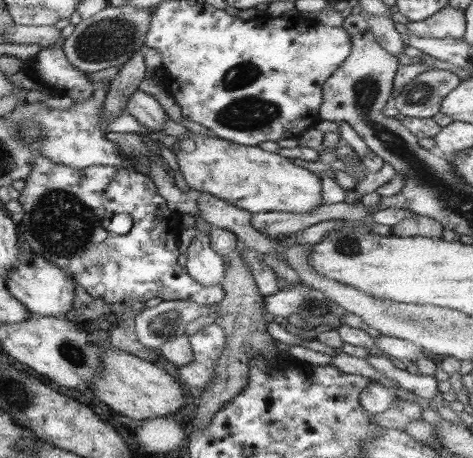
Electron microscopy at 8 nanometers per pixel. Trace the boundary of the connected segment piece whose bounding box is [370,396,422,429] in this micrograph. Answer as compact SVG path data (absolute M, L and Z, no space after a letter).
M397 396L394 398L394 403L386 411L380 414L370 413L370 420L382 429L402 429L410 421L416 419L422 419L420 405Z

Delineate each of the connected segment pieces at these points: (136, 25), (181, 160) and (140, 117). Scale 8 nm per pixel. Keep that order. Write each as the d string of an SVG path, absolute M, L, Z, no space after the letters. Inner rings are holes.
M109 5L91 19L76 25L74 32L63 43L66 59L76 70L84 73L95 73L109 66L122 66L133 54L143 53L146 49L143 43L149 23L149 9Z
M190 131L186 135L178 135L176 143L172 146L172 153L178 161L178 172L191 191L212 193L215 197L222 198L230 204L251 213L257 212L295 212L306 213L314 211L314 208L322 205L322 182L321 177L310 172L306 168L300 168L293 162L274 152L266 152L256 146L244 146L222 137L196 134Z
M142 90L132 94L126 103L126 110L140 124L151 128L154 131L163 130L168 114L158 103L158 100L142 92Z

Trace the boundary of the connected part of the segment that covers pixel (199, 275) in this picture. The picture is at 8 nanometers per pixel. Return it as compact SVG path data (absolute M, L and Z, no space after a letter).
M199 231L192 238L186 252L186 271L202 285L216 285L222 282L226 269L222 255L210 247L208 232Z

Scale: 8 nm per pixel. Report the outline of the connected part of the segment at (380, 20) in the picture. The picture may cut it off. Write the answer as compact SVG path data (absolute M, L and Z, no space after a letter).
M371 15L366 19L375 40L391 56L400 56L404 53L406 42L403 38L402 28L395 24L392 18Z

